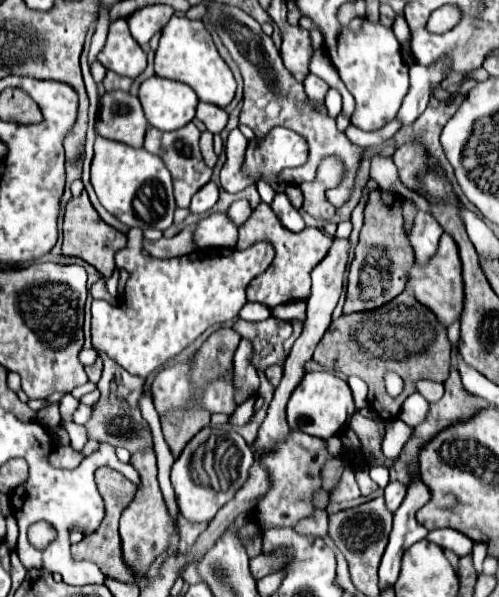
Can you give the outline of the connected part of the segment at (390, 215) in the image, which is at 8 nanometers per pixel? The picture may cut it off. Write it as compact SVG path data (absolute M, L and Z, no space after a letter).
M374 191L368 197L364 209L364 225L360 231L360 243L354 251L354 261L348 271L348 287L346 287L346 303L344 313L370 311L382 307L396 295L406 289L406 273L414 263L414 249L404 233L402 219L402 201L398 195L388 191Z

